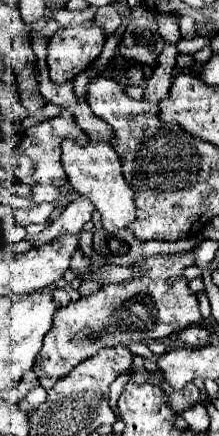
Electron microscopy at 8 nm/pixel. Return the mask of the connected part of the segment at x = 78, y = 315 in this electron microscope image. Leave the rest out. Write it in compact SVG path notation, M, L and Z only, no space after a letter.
M186 251L180 255L154 255L134 265L136 277L132 277L132 281L104 285L98 293L80 297L68 307L60 307L54 319L54 327L48 331L48 337L44 337L42 351L38 353L34 363L34 373L38 375L42 387L50 389L58 379L66 377L80 361L96 355L96 351L102 347L112 347L112 345L122 345L132 341L164 339L188 325L197 324L202 319L199 301L197 296L192 295L192 291L188 289L188 281L184 277L184 269L190 265L192 265L192 251Z

